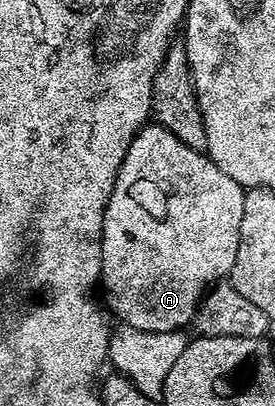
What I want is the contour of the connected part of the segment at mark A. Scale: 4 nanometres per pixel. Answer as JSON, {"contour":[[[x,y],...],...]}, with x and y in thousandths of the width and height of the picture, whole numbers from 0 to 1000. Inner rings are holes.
{"contour":[[[571,298],[535,300],[531,310],[502,320],[498,337],[476,347],[465,377],[429,419],[422,456],[407,466],[407,485],[393,485],[393,505],[378,515],[378,564],[371,567],[371,675],[364,680],[367,714],[385,714],[382,744],[400,744],[396,764],[433,776],[440,793],[495,810],[531,815],[658,815],[687,808],[705,791],[720,754],[735,749],[735,732],[782,697],[818,690],[836,675],[844,653],[858,643],[858,613],[873,603],[873,534],[887,534],[887,485],[895,470],[829,436],[775,401],[764,384],[684,367],[655,337],[625,337],[611,318],[596,318]]]}

